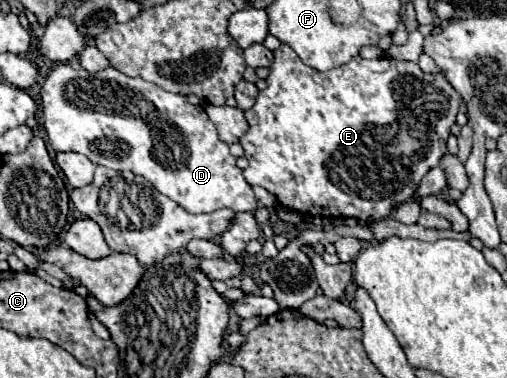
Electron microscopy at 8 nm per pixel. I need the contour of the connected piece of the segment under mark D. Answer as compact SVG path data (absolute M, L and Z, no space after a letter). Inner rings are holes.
M68 63L52 69L40 95L44 127L56 151L76 151L96 165L142 175L190 213L212 213L222 207L254 211L258 207L252 187L236 167L228 145L220 141L214 123L200 105L192 105L184 95L168 93L140 77L128 77L114 67L88 73L74 71Z

